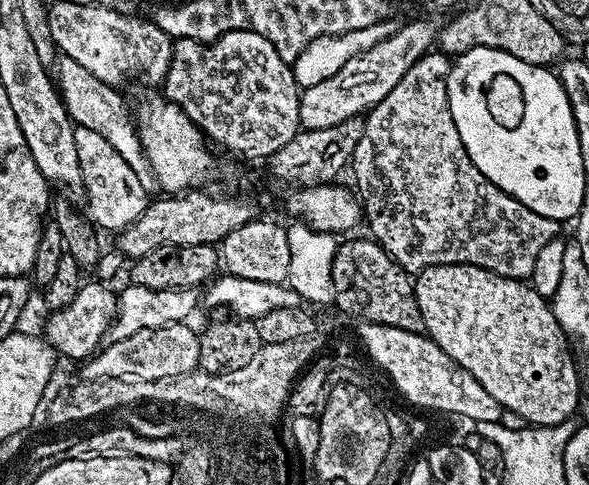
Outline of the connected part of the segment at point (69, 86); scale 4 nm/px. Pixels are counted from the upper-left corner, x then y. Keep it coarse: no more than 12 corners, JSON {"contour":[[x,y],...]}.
{"contour":[[64,55],[55,84],[74,126],[91,127],[155,185],[134,114],[114,86]]}

